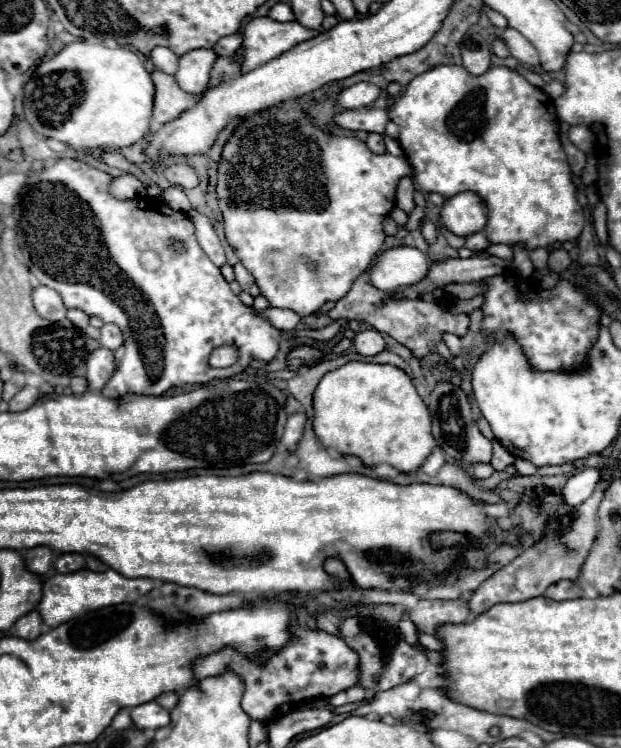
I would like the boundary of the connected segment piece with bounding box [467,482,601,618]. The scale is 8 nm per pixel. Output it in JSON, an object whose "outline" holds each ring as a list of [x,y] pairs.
{"outline":[[[601,482],[597,484],[597,490],[589,500],[575,506],[577,512],[581,512],[581,520],[577,520],[577,524],[573,524],[573,532],[569,532],[569,536],[565,536],[565,540],[561,540],[561,544],[557,544],[557,540],[541,540],[541,544],[533,544],[533,548],[525,548],[525,552],[521,552],[511,564],[507,564],[505,568],[495,572],[491,578],[487,578],[469,596],[467,604],[469,604],[471,616],[475,618],[475,616],[483,614],[495,604],[525,602],[525,600],[543,596],[545,588],[549,588],[551,584],[555,584],[563,578],[577,582],[581,576],[583,562],[585,562],[585,558],[593,546],[593,540],[599,532],[599,518],[597,518],[597,504],[599,502],[601,502]]]}

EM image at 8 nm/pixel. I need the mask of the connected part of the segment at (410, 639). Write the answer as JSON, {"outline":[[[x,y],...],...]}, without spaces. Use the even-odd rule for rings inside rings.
{"outline":[[[402,620],[397,624],[401,632],[403,639],[411,646],[417,648],[419,645],[418,638],[416,636],[416,626],[410,620]]]}

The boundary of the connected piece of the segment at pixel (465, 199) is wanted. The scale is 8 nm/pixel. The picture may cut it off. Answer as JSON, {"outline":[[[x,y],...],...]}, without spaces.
{"outline":[[[461,192],[445,200],[441,208],[441,222],[449,232],[469,236],[485,228],[487,208],[475,192]]]}

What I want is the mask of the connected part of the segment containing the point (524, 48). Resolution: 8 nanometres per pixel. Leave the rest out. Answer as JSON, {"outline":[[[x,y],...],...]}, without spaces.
{"outline":[[[505,28],[501,40],[507,44],[509,54],[511,54],[513,58],[517,58],[521,64],[539,66],[539,56],[537,56],[535,48],[533,48],[533,52],[531,52],[531,42],[529,42],[521,32],[517,32],[517,30],[513,30],[513,28]]]}

